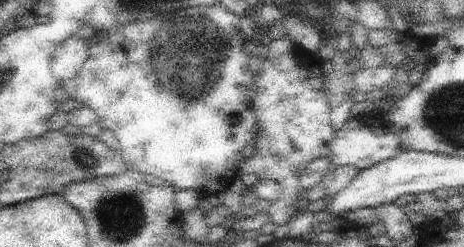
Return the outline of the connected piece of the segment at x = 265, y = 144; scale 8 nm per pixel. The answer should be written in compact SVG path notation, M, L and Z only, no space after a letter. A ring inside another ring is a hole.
M279 38L268 45L267 58L263 69L255 72L255 97L253 109L257 117L257 139L255 155L241 160L238 173L245 173L245 164L257 182L274 180L281 185L283 195L272 203L268 213L270 222L284 231L298 215L301 171L321 158L330 158L331 147L337 138L337 131L331 121L331 105L324 93L324 60L320 54L313 55L297 45L291 38Z

